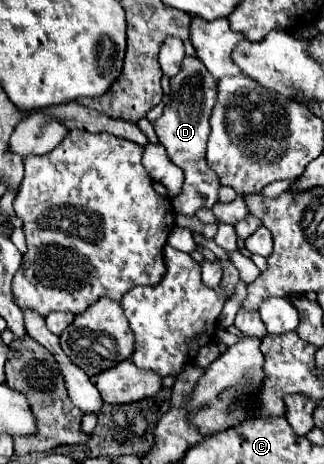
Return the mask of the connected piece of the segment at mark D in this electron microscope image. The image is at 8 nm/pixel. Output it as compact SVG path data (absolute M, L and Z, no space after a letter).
M186 57L182 63L182 71L170 79L172 93L170 103L164 107L164 113L154 121L154 131L158 141L166 147L174 165L178 165L186 179L182 193L172 201L174 211L194 215L202 207L212 207L218 201L220 181L212 169L206 165L206 141L210 135L210 111L216 103L216 79L208 73L208 69L196 57Z

